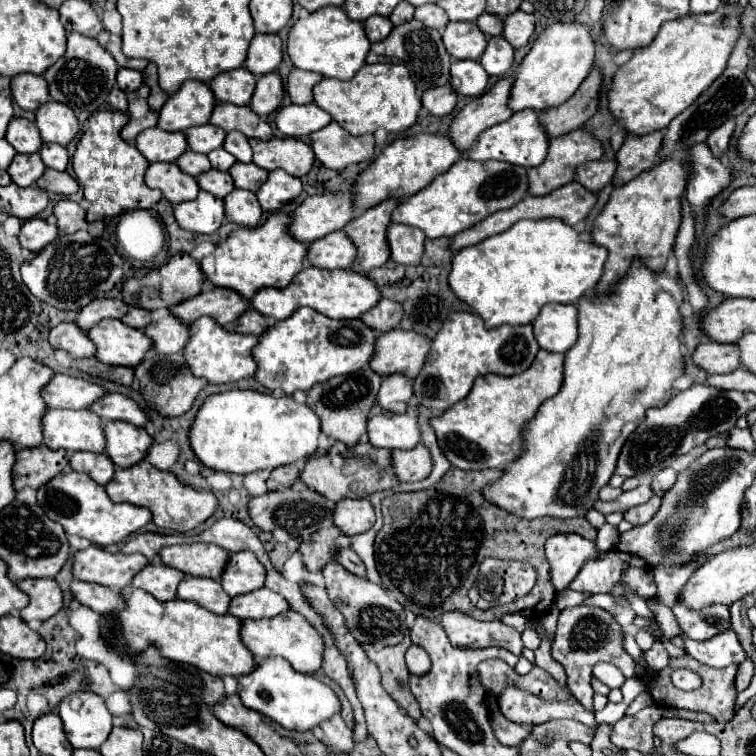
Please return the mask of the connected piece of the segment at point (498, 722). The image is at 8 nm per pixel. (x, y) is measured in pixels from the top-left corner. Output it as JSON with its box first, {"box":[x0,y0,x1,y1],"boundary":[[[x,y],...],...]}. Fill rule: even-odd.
{"box":[491,710,531,746],"boundary":[[[495,710],[491,714],[491,728],[495,732],[495,736],[499,738],[501,744],[507,744],[507,746],[519,746],[529,734],[531,734],[531,728],[527,726],[521,726],[521,724],[515,724],[515,722],[507,722],[499,710]]]}

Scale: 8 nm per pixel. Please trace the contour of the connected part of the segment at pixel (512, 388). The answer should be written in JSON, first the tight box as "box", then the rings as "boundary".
{"box":[431,350,563,470],"boundary":[[[539,350],[531,368],[511,378],[485,374],[479,376],[465,400],[457,402],[441,416],[431,418],[441,452],[451,466],[461,470],[503,468],[521,452],[521,430],[535,416],[537,408],[555,396],[563,382],[563,354]]]}

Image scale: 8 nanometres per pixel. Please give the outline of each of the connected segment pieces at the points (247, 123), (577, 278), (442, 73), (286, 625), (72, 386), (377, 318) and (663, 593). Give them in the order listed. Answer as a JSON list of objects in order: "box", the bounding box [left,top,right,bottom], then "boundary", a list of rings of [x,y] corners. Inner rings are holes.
[{"box":[209,102,271,140],"boundary":[[[221,102],[213,108],[209,122],[213,126],[223,128],[225,132],[239,130],[247,138],[259,138],[259,140],[271,138],[271,126],[259,116],[255,116],[255,112],[249,106],[235,106],[229,102]]]},{"box":[449,220,607,328],"boundary":[[[519,220],[509,230],[459,250],[451,262],[453,268],[449,272],[449,288],[461,302],[469,304],[483,318],[485,328],[497,328],[503,324],[531,324],[545,304],[575,304],[585,292],[593,290],[603,274],[605,260],[607,248],[583,242],[571,226],[559,220]]]},{"box":[367,20,451,92],"boundary":[[[411,20],[401,26],[395,26],[385,40],[371,44],[371,50],[367,54],[367,64],[377,64],[377,62],[405,64],[407,70],[411,72],[411,78],[413,78],[417,90],[421,90],[421,92],[427,88],[441,86],[441,84],[449,82],[451,56],[447,54],[445,46],[441,42],[441,34],[433,28],[427,28],[419,20]]]},{"box":[241,612,323,674],"boundary":[[[283,612],[279,616],[273,618],[247,618],[241,620],[241,640],[243,644],[249,648],[249,652],[255,658],[267,658],[267,656],[281,656],[285,658],[297,672],[303,674],[313,674],[321,668],[323,662],[323,640],[321,636],[315,632],[315,628],[297,612]]]},{"box":[41,374,103,410],"boundary":[[[55,374],[41,390],[41,398],[47,408],[81,410],[99,400],[99,396],[103,396],[101,386],[83,378],[71,378],[67,374]]]},{"box":[361,300,403,332],"boundary":[[[379,300],[369,312],[365,312],[361,316],[361,320],[375,332],[389,332],[399,326],[401,316],[403,316],[403,312],[401,312],[399,304],[395,304],[391,300]]]},{"box":[655,556,705,608],"boundary":[[[701,556],[695,564],[687,564],[687,568],[655,568],[655,584],[657,584],[655,596],[661,600],[661,604],[667,604],[669,608],[673,608],[677,604],[675,602],[677,592],[689,580],[693,570],[697,566],[701,566],[703,558],[705,556]]]}]

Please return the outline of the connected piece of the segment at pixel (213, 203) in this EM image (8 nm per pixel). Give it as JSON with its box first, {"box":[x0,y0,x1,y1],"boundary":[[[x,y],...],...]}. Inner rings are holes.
{"box":[175,192,225,234],"boundary":[[[199,192],[199,196],[191,202],[181,202],[175,206],[175,220],[183,226],[183,230],[197,234],[213,234],[225,218],[223,200],[211,196],[209,192]]]}

